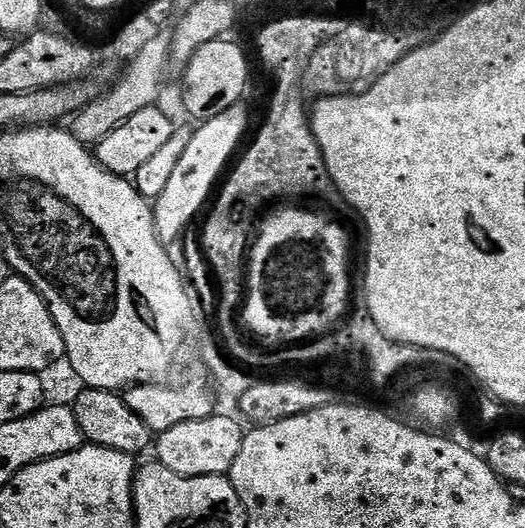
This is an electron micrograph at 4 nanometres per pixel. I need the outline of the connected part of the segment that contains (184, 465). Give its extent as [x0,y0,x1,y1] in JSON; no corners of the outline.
[157,412,244,478]

